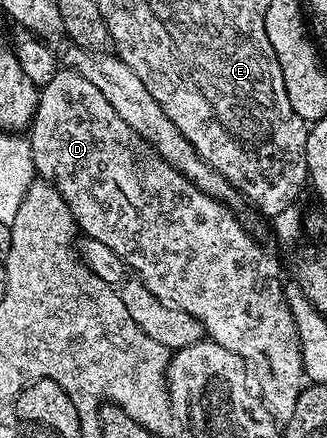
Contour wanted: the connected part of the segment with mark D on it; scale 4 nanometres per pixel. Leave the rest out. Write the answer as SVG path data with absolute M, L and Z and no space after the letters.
M66 69L56 70L54 77L47 83L42 84L39 93L39 104L35 110L35 119L31 122L29 128L29 138L36 172L44 180L53 180L55 188L59 191L59 196L66 201L67 208L71 210L71 216L75 218L76 228L86 238L101 241L101 245L109 245L109 249L113 251L115 256L123 263L126 263L138 275L153 297L157 297L163 303L168 303L171 307L181 309L193 316L203 326L206 338L210 342L221 345L233 353L237 353L237 357L241 357L253 372L254 378L263 379L259 383L260 388L258 387L258 390L261 392L262 402L276 420L285 421L289 417L293 417L293 409L297 405L297 397L302 393L305 386L305 376L297 325L294 323L293 313L290 312L289 302L284 295L285 283L279 280L278 261L243 228L242 221L234 215L232 208L221 201L221 241L219 241L219 237L215 241L215 235L211 235L211 223L215 223L215 221L211 221L211 215L207 215L207 219L201 221L203 231L195 233L187 225L189 221L183 219L183 215L181 215L181 207L185 203L183 197L187 193L187 189L183 189L185 180L187 180L186 177L177 168L168 165L150 143L146 143L144 139L139 138L137 132L129 129L129 125L125 125L125 121L121 121L121 117L117 117L117 113L111 110L109 101L105 101L101 89L97 89L97 85L93 85L90 81L85 81L85 77L81 77L76 71L68 71Z

